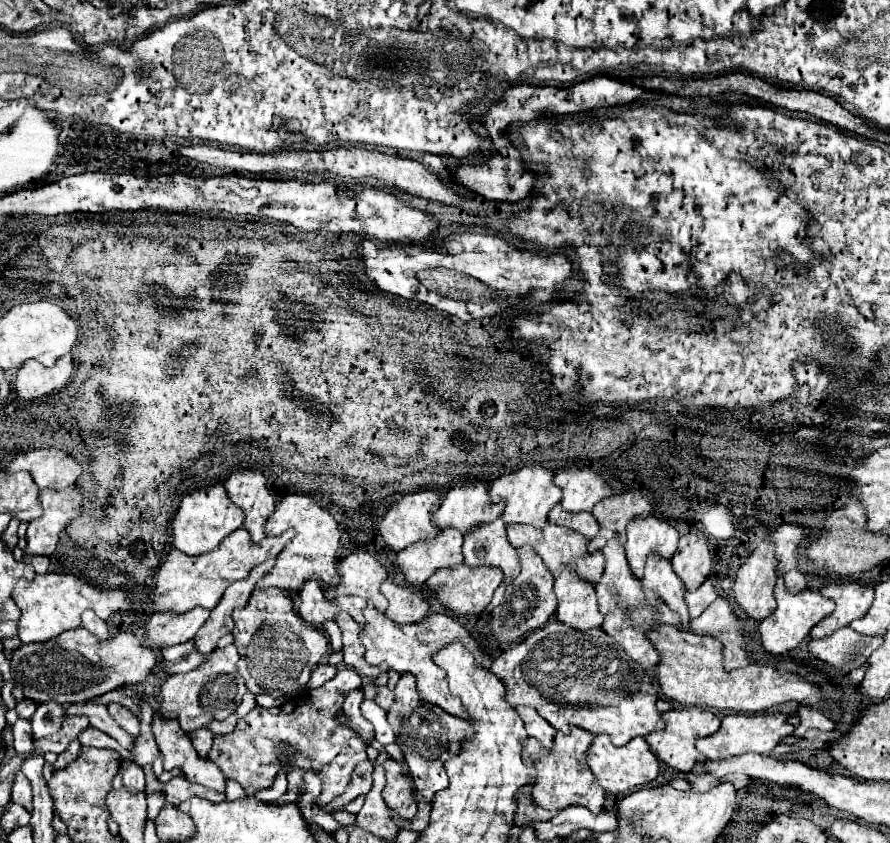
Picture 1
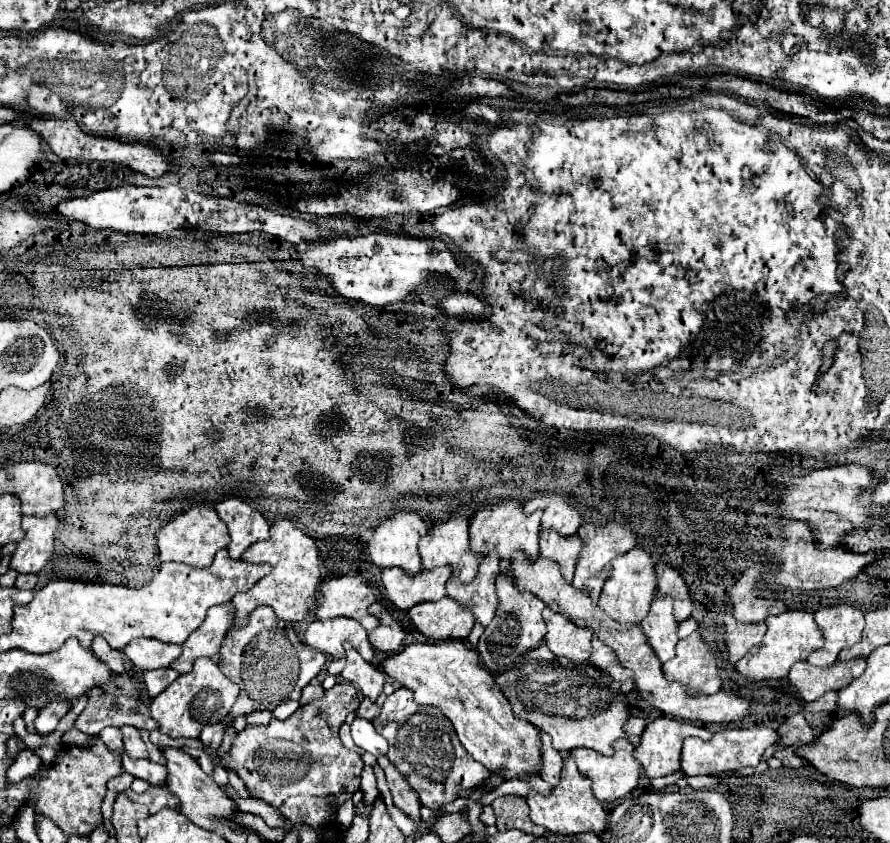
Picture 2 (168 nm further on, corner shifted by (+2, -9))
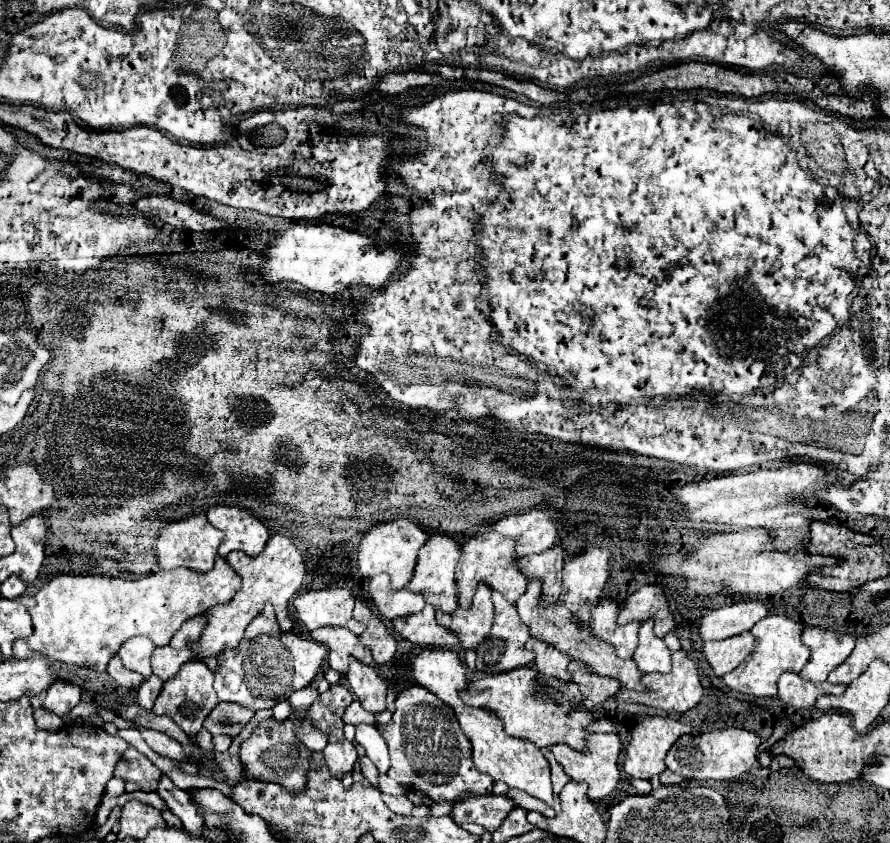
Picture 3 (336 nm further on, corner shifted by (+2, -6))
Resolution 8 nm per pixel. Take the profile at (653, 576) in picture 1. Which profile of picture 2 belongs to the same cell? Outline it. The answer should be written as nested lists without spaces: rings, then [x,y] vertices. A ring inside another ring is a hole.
[[[670,597],[654,599],[650,613],[640,625],[644,635],[648,637],[648,645],[652,647],[660,663],[670,661],[674,657],[674,647],[678,643],[678,637],[676,637],[678,623],[672,615],[672,599]]]

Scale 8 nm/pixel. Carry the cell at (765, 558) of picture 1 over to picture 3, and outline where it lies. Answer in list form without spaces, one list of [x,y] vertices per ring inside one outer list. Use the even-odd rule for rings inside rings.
[[[744,632],[724,640],[704,642],[702,652],[710,662],[710,666],[714,668],[716,676],[724,676],[726,672],[732,672],[742,660],[750,656],[754,644],[756,644],[756,638],[752,636],[752,632]]]

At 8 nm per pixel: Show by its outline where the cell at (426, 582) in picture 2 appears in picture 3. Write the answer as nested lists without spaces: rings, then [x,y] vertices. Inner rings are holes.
[[[378,574],[368,584],[370,598],[374,600],[376,608],[390,620],[398,616],[410,616],[420,612],[426,606],[426,596],[420,592],[412,592],[410,588],[402,588],[392,592],[390,590],[390,576]]]

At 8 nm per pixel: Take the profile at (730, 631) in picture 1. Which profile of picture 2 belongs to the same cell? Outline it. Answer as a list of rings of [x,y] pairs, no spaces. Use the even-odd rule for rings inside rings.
[[[698,631],[678,641],[676,657],[662,665],[662,671],[668,681],[678,681],[688,695],[712,695],[722,685],[716,657]]]

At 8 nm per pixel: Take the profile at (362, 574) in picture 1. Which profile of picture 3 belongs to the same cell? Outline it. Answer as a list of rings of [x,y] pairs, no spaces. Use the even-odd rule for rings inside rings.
[[[334,586],[334,588],[304,592],[296,596],[294,606],[296,606],[298,622],[308,632],[322,626],[346,626],[352,632],[362,634],[366,624],[358,622],[352,616],[354,602],[356,602],[356,596],[352,590]]]

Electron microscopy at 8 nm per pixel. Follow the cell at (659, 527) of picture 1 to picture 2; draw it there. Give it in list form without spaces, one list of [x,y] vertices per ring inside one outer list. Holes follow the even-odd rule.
[[[632,549],[624,555],[616,557],[610,565],[612,567],[610,567],[606,583],[602,587],[598,605],[600,605],[600,609],[604,609],[604,613],[608,617],[612,617],[618,623],[624,623],[626,627],[640,625],[644,615],[648,615],[648,607],[650,607],[654,593],[656,593],[654,561],[652,561],[650,553],[646,553],[644,549]]]

